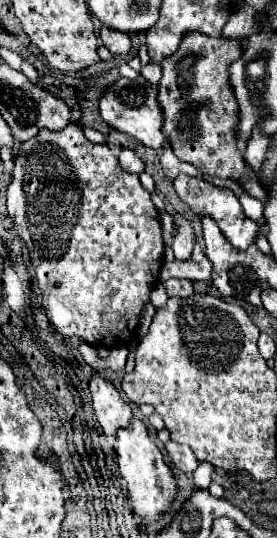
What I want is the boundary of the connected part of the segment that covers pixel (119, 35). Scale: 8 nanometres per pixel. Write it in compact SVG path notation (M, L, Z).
M103 26L101 40L103 40L103 46L115 56L127 56L131 52L131 38L123 32L115 32L115 30Z

